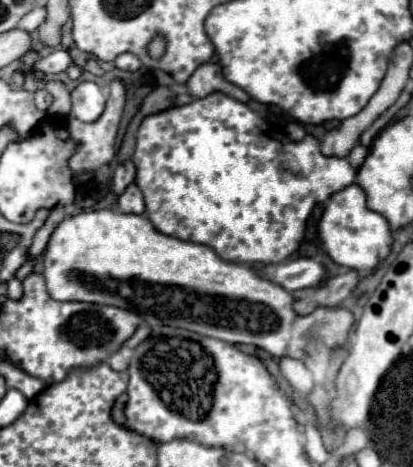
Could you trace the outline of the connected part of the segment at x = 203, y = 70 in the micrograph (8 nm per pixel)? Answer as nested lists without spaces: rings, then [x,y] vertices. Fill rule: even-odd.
[[[204,63],[200,65],[192,77],[186,81],[186,87],[188,87],[188,93],[194,97],[194,99],[200,99],[200,97],[206,97],[214,91],[220,91],[232,99],[238,99],[242,103],[246,103],[250,97],[246,91],[238,89],[236,85],[230,85],[224,77],[222,77],[222,69],[218,63]]]

